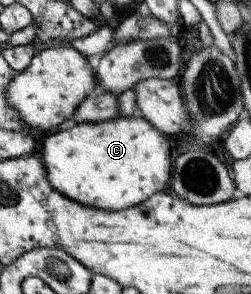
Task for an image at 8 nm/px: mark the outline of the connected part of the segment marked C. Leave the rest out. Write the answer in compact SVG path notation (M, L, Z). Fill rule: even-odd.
M118 116L101 122L74 124L43 139L41 162L58 193L99 210L123 210L153 193L168 190L170 145L146 118Z

